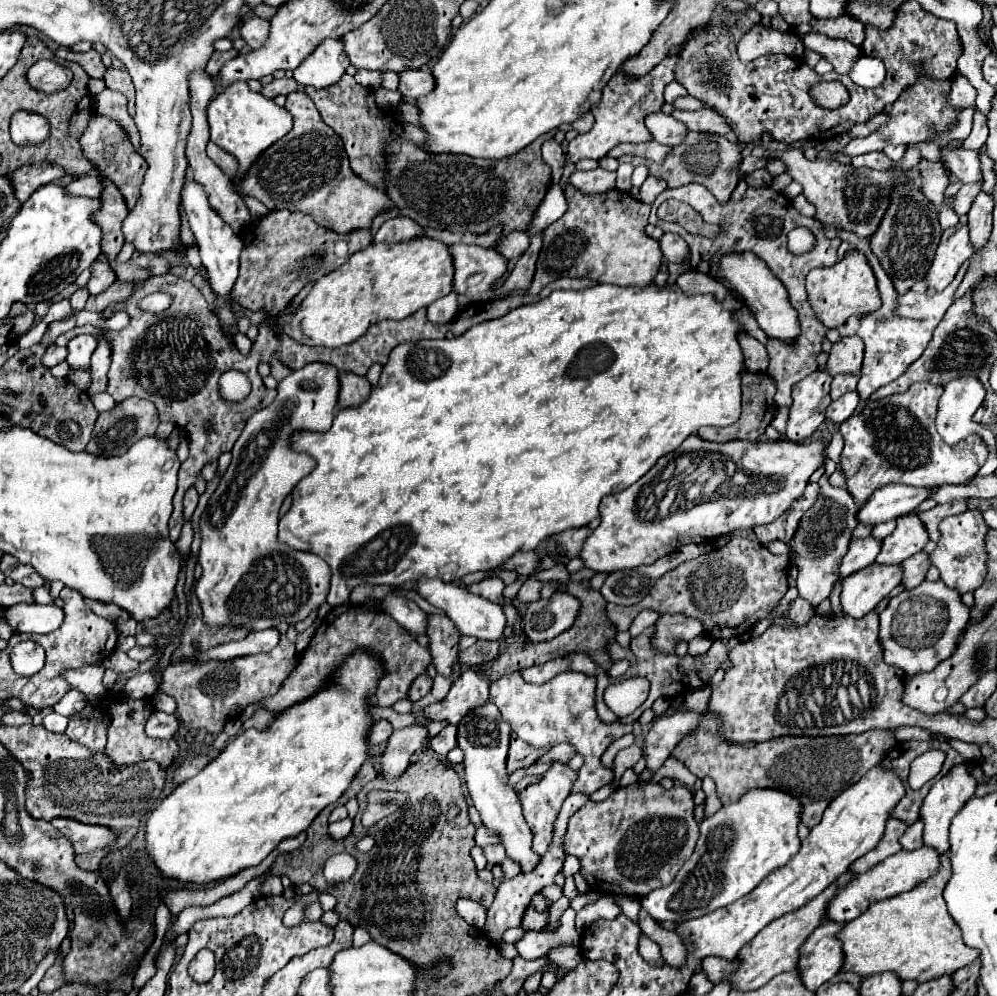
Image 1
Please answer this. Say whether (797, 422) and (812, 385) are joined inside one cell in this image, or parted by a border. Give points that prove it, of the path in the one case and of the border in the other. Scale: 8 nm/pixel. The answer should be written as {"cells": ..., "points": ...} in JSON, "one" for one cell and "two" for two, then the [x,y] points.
{"cells":"one","points":[[805,400]]}

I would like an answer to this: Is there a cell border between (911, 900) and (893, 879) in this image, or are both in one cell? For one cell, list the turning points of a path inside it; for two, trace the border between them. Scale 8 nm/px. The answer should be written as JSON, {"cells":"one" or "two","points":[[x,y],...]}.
{"cells":"two","points":[[845,924],[860,917],[872,903],[911,891],[916,885],[933,877],[940,866],[940,854]]}

